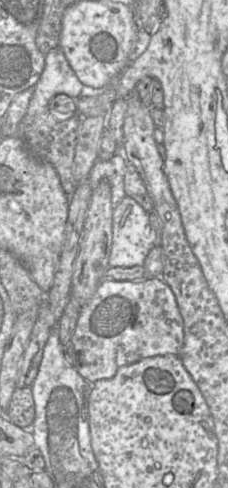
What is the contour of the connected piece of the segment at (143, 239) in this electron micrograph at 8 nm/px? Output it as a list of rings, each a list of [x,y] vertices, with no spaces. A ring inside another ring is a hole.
[[[125,196],[113,210],[109,267],[143,266],[154,245],[148,212],[136,200]]]

